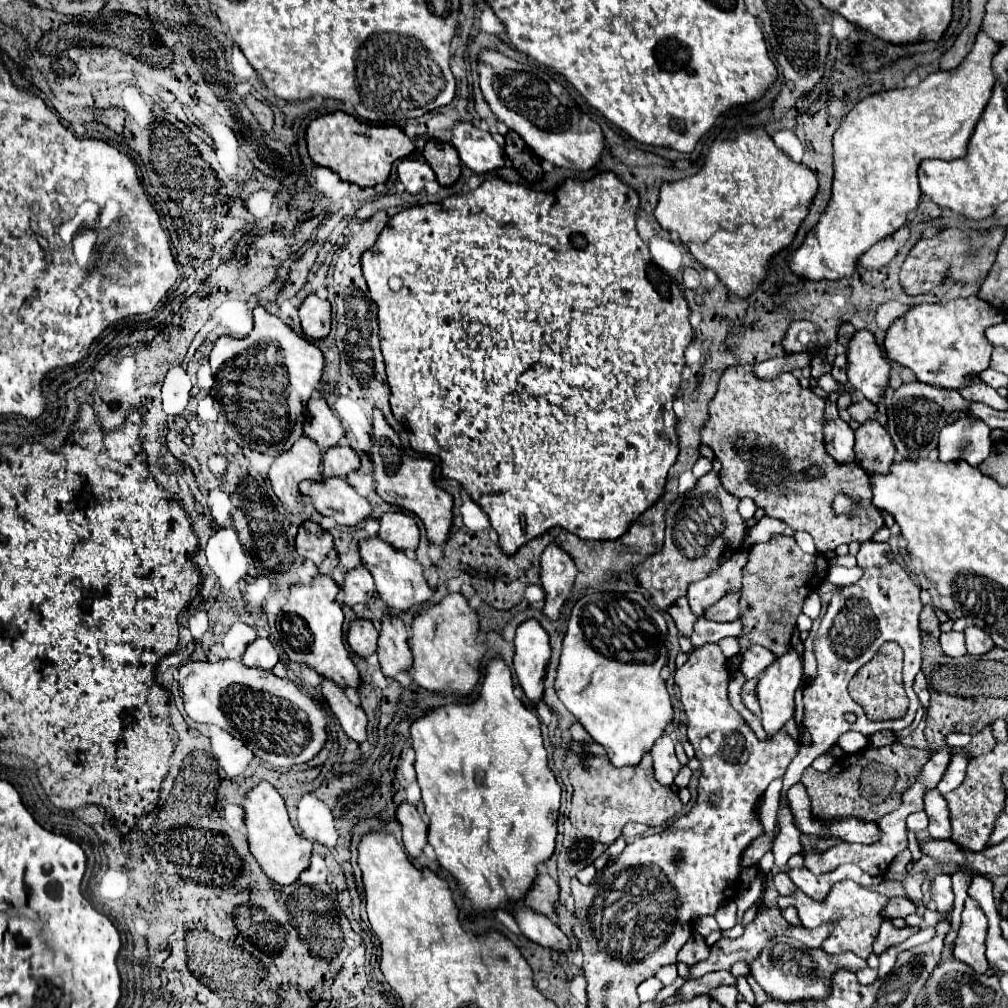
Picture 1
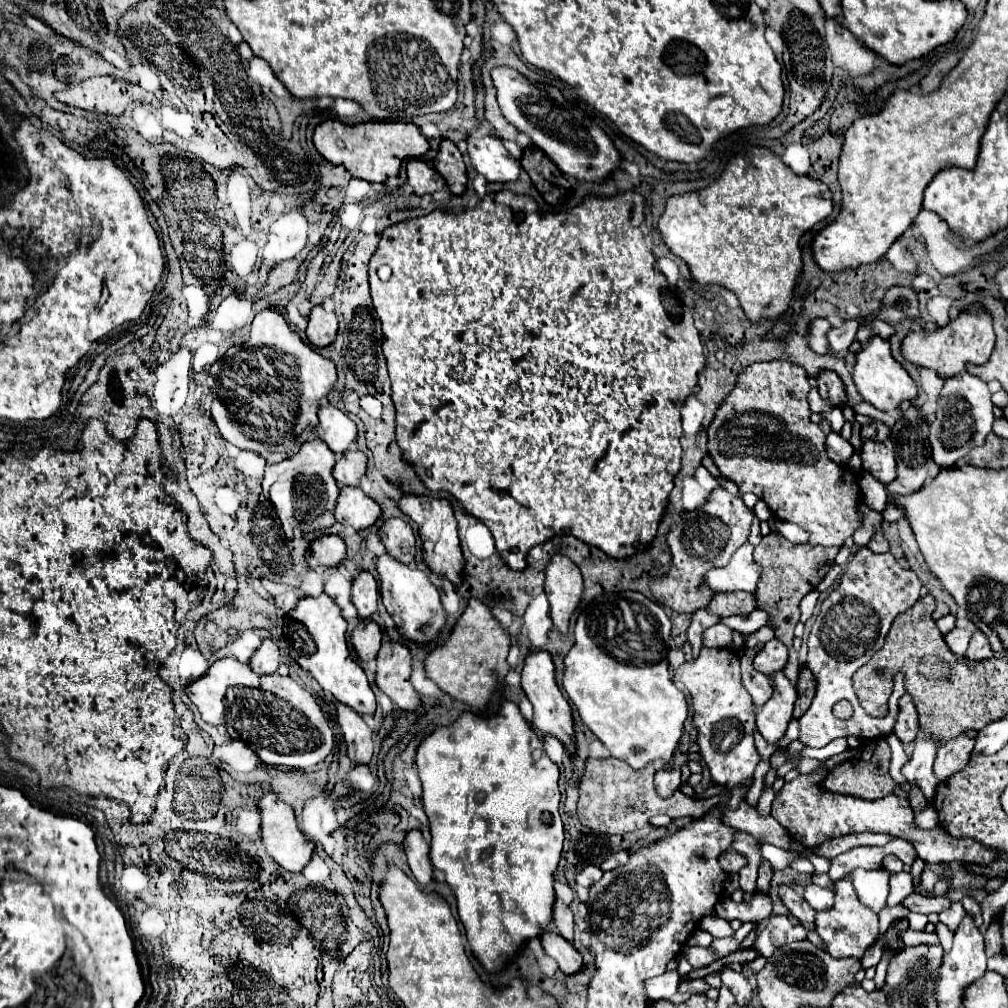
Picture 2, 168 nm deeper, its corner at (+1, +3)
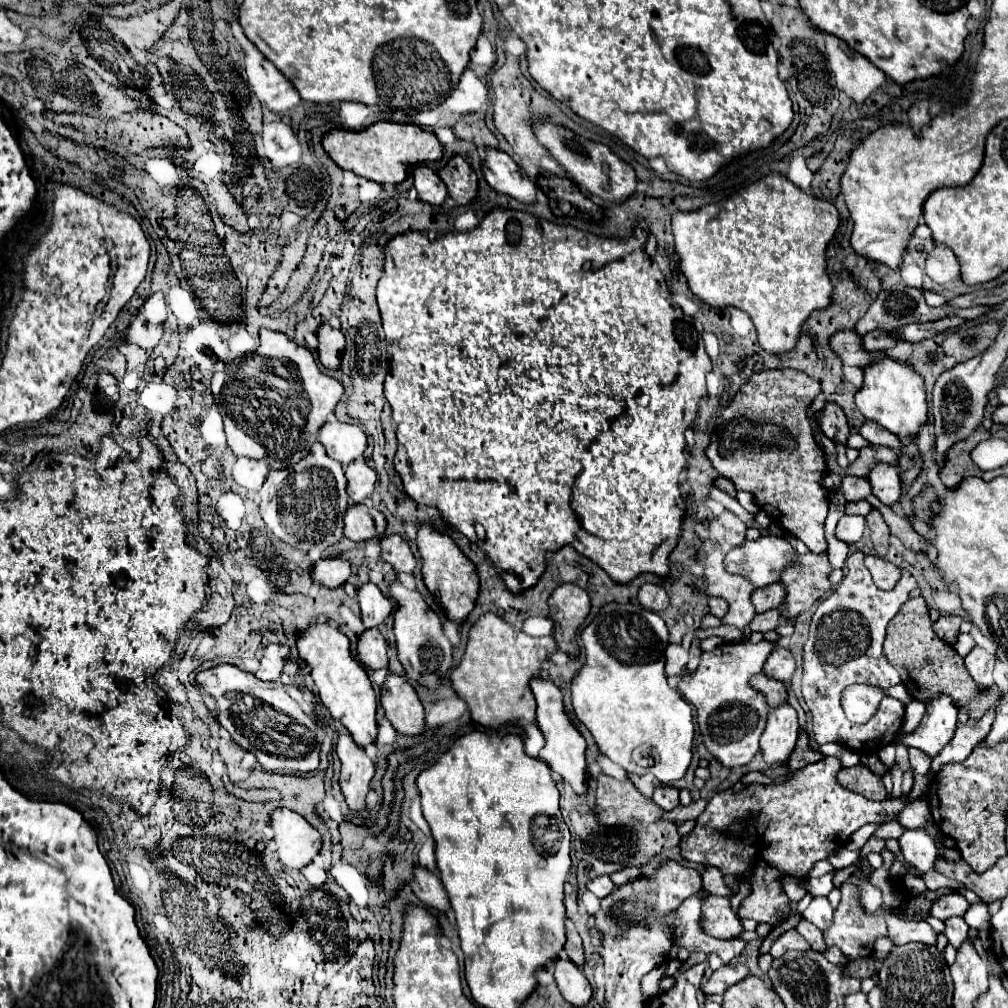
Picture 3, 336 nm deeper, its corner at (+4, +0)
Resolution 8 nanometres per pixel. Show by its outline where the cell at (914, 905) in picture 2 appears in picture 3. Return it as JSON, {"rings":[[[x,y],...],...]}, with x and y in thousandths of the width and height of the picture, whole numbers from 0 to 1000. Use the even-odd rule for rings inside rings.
{"rings":[[[938,887],[938,889],[933,889],[933,891],[927,893],[927,897],[923,901],[923,907],[931,913],[940,913],[944,909],[956,909],[960,901],[962,901],[962,897],[958,895],[956,889]]]}

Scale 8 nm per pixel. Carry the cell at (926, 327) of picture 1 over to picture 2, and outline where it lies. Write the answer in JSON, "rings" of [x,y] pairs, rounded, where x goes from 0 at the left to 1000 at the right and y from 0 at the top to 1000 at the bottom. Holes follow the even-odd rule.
{"rings":[[[963,305],[953,311],[947,318],[939,320],[936,326],[928,326],[924,330],[908,328],[896,338],[896,352],[908,362],[928,366],[934,374],[945,374],[957,366],[957,360],[977,360],[983,354],[987,342],[985,318],[983,313],[973,305]]]}

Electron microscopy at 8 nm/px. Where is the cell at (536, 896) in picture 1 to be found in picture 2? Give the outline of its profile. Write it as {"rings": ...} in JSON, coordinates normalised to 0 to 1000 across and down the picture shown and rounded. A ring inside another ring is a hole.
{"rings":[[[557,892],[551,894],[549,916],[551,916],[553,926],[566,936],[566,934],[568,934],[568,906],[566,906],[566,902],[564,902],[563,898],[559,898]]]}

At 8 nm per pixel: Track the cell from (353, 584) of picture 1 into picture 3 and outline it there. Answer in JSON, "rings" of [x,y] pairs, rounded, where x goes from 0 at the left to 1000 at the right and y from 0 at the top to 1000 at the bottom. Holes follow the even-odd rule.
{"rings":[[[369,577],[355,583],[355,599],[359,605],[359,617],[363,623],[377,621],[389,605],[389,597]]]}

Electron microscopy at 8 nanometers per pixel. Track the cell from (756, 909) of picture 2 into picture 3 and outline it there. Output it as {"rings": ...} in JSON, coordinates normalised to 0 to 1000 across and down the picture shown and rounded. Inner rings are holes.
{"rings":[[[901,742],[903,748],[903,762],[907,766],[907,780],[903,784],[901,790],[893,790],[893,792],[879,792],[875,796],[865,796],[853,788],[841,786],[837,784],[831,776],[829,776],[829,766],[835,762],[833,752],[831,750],[819,750],[813,756],[802,758],[796,764],[790,764],[788,770],[774,780],[744,780],[738,786],[726,788],[724,784],[720,786],[712,786],[702,800],[698,802],[698,806],[690,812],[690,819],[688,823],[677,831],[675,839],[677,839],[677,849],[685,855],[692,855],[692,857],[704,857],[714,861],[716,867],[738,867],[738,855],[742,857],[742,865],[744,865],[744,875],[746,875],[746,885],[742,891],[736,893],[736,899],[732,903],[734,911],[746,911],[750,915],[760,915],[760,917],[770,917],[772,909],[780,909],[784,905],[784,895],[782,889],[776,885],[774,879],[774,871],[776,869],[790,869],[794,873],[798,873],[802,869],[802,863],[806,861],[808,855],[817,853],[823,849],[823,845],[827,841],[833,841],[839,837],[839,831],[843,831],[853,819],[857,817],[879,817],[891,812],[891,808],[899,802],[899,798],[907,796],[909,792],[913,792],[915,788],[919,788],[923,772],[919,770],[923,764],[923,752],[921,748],[917,748],[915,744],[909,742]],[[732,812],[742,812],[744,817],[744,833],[736,833],[736,837],[728,831],[718,831],[716,825],[722,821],[722,817],[726,817]],[[754,819],[754,823],[752,823]],[[754,835],[754,841],[752,841]],[[752,851],[760,857],[760,859],[748,859],[752,857]]]}

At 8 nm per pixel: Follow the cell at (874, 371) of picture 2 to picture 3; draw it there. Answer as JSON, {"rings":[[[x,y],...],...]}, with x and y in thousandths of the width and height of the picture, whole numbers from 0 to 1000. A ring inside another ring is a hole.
{"rings":[[[871,355],[857,365],[857,381],[847,393],[851,407],[857,415],[871,419],[879,427],[895,433],[909,433],[913,421],[921,415],[921,401],[919,401],[919,387],[915,373],[897,357],[887,355]]]}

